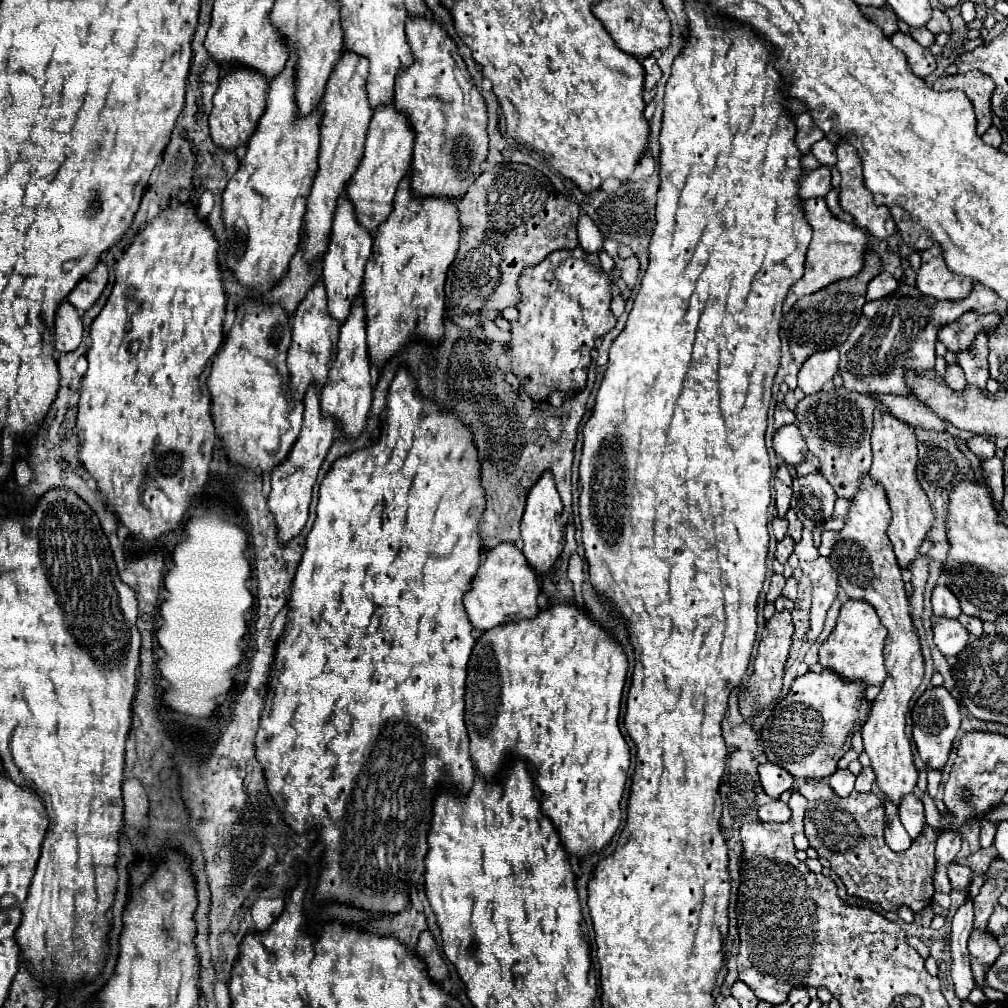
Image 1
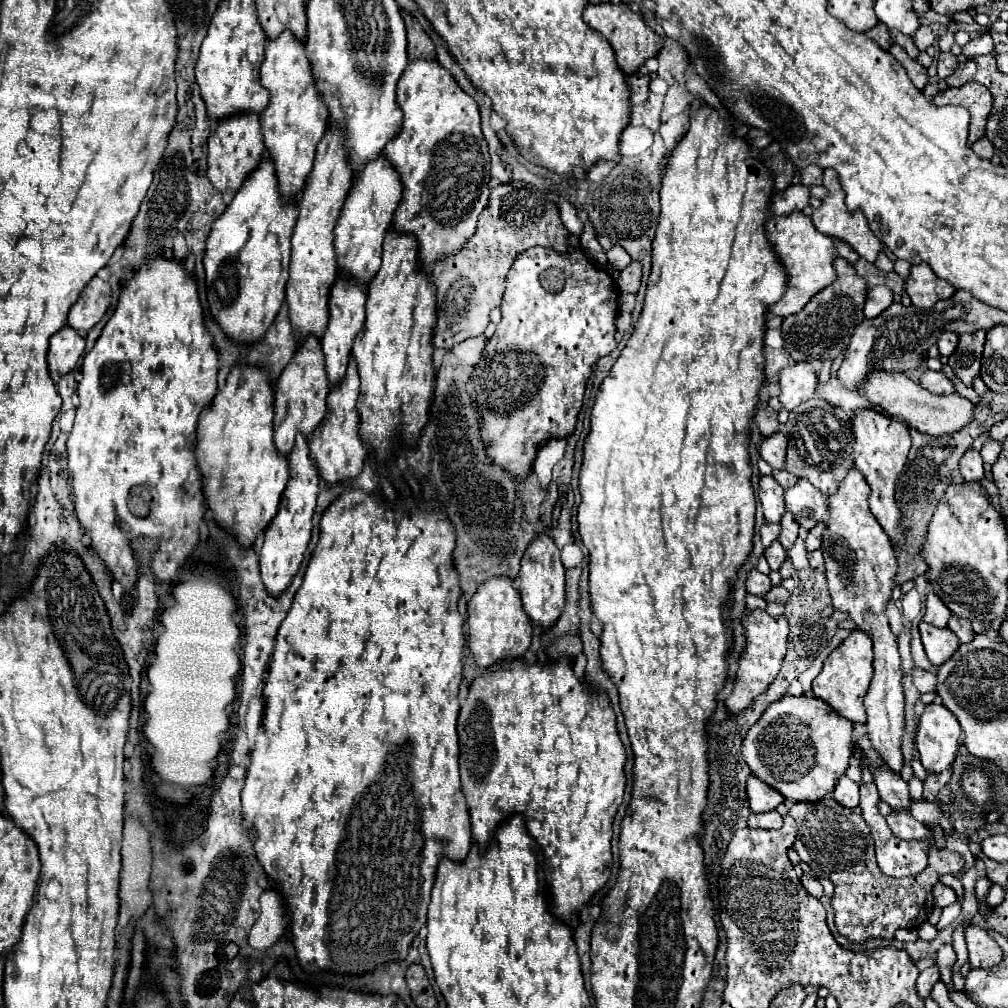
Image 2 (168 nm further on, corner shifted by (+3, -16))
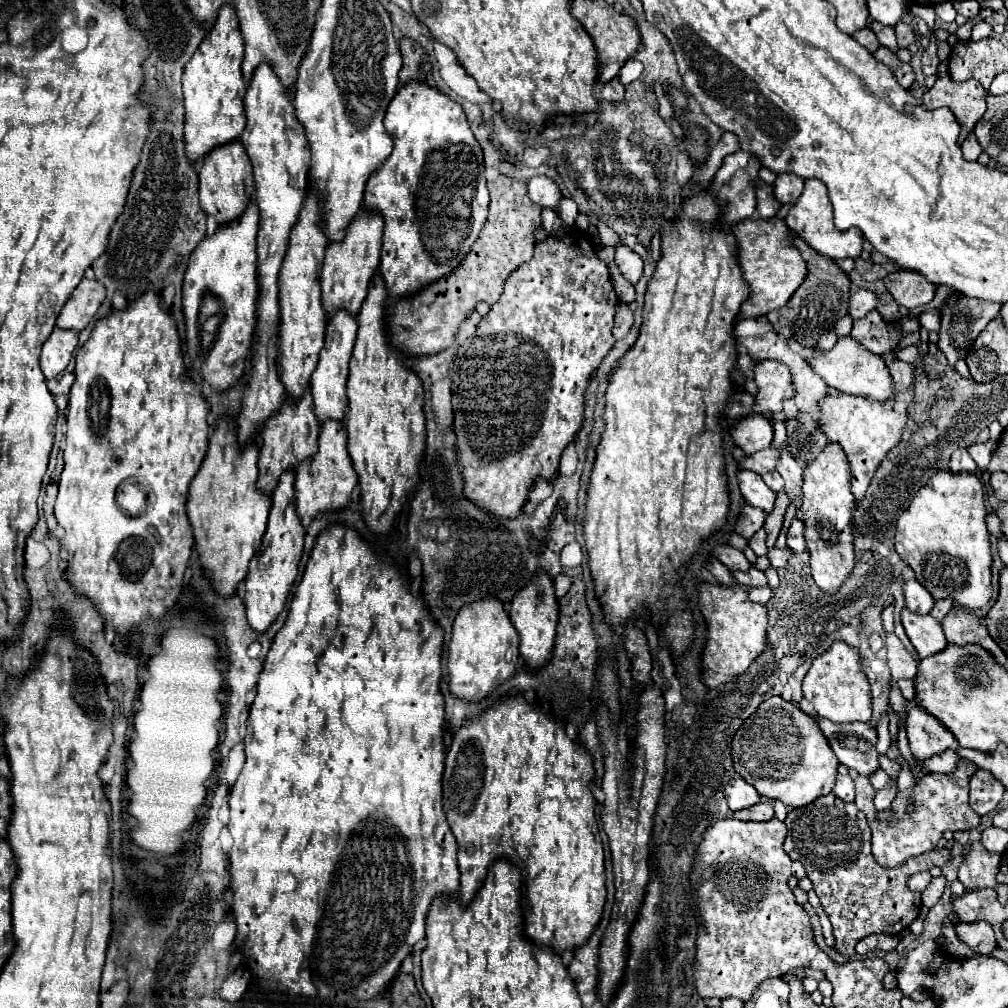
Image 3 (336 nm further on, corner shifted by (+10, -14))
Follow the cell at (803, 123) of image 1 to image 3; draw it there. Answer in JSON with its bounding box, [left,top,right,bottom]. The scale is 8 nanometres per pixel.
[712,150,762,224]

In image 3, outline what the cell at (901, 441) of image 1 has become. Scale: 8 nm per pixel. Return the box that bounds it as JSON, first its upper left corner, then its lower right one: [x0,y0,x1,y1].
[820,360,916,502]

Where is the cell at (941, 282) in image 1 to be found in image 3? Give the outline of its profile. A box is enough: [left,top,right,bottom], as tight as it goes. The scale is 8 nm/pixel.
[884,270,936,310]

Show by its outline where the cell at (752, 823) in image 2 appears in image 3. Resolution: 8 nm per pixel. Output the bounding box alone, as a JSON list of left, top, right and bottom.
[732,802,774,822]

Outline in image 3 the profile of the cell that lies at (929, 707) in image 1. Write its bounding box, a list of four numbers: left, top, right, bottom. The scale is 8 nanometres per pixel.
[906,706,958,762]

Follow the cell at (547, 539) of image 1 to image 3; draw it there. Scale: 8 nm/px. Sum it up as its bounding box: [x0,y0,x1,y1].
[510,570,558,668]

